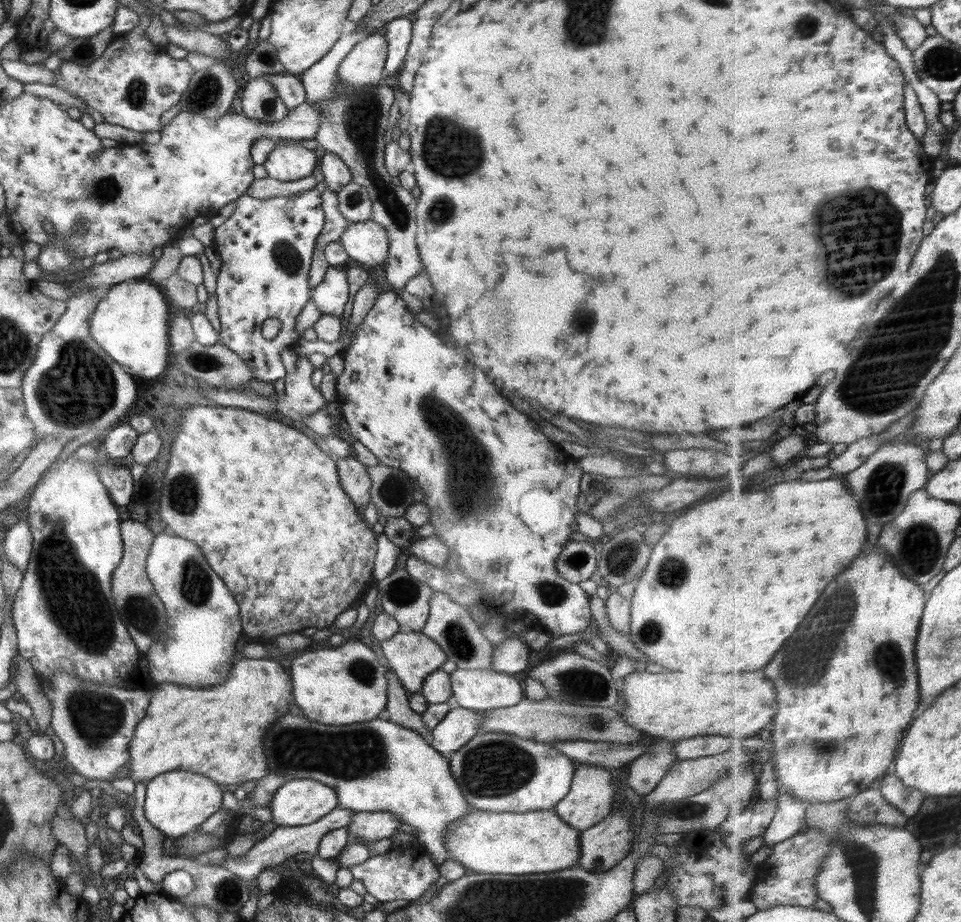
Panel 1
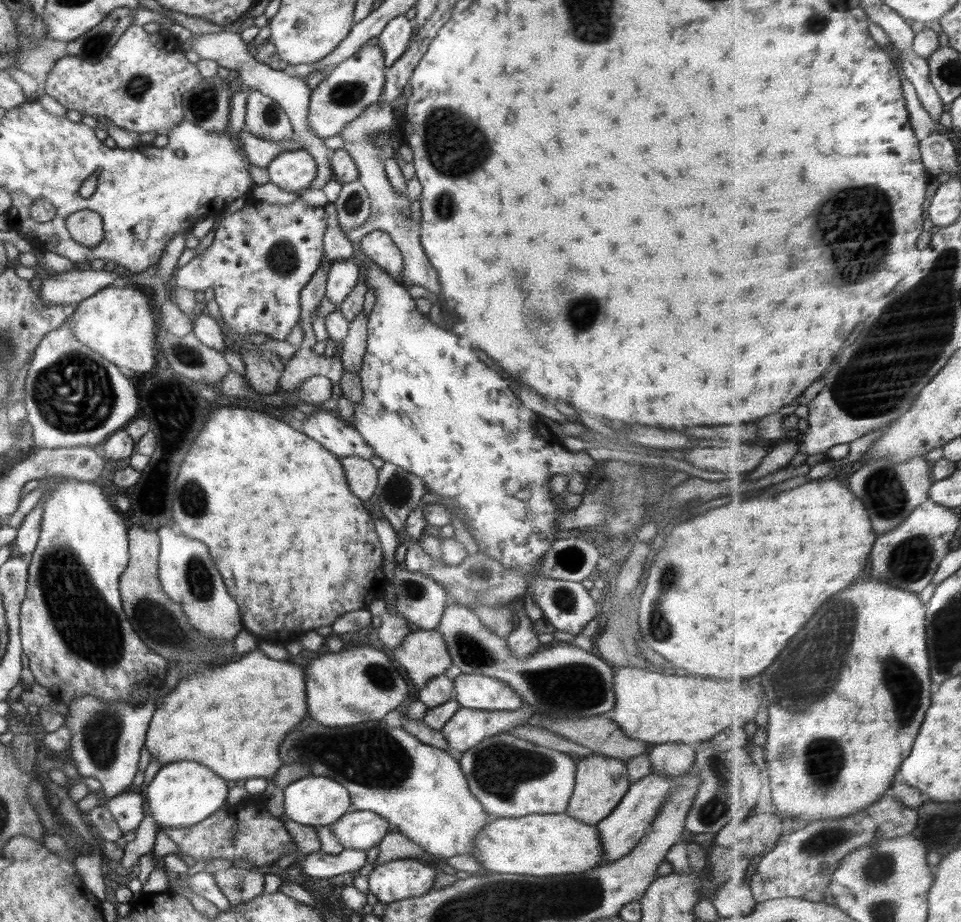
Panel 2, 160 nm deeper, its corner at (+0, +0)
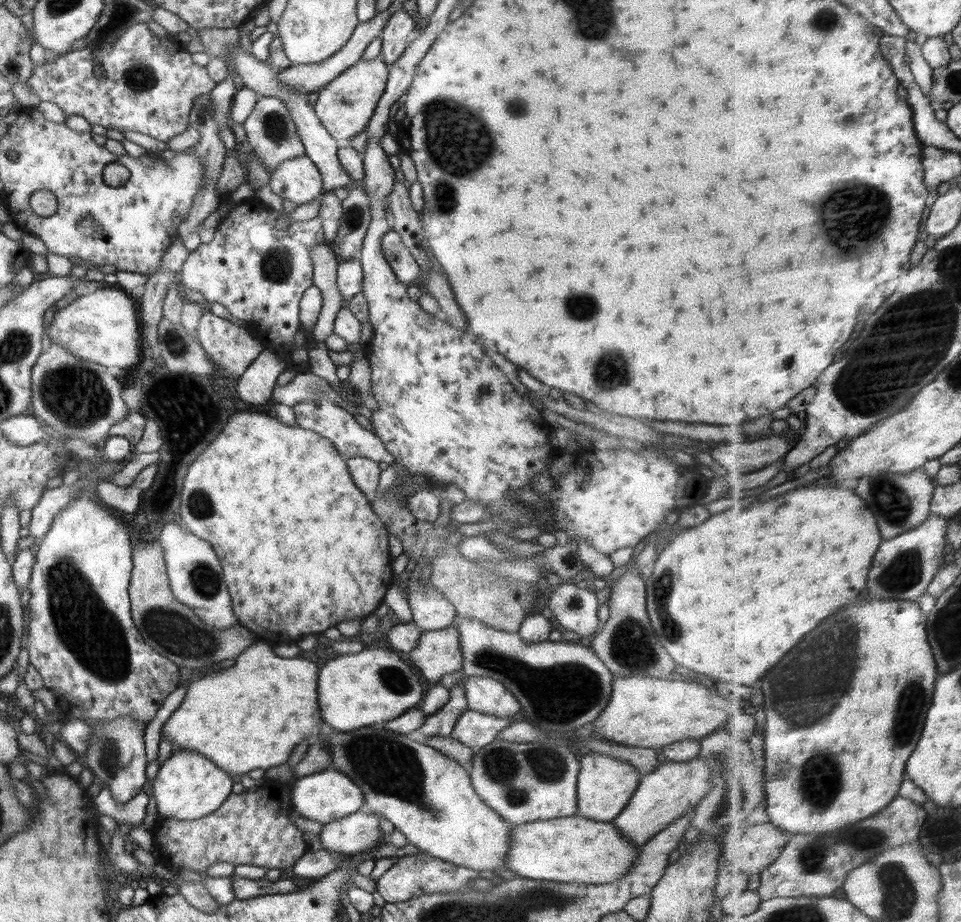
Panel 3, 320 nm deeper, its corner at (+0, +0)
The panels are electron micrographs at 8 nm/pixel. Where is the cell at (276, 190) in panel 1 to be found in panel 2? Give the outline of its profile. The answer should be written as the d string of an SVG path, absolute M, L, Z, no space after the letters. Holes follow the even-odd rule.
M222 31L214 34L201 34L200 36L193 36L194 42L192 43L191 50L200 56L200 59L207 59L217 62L222 72L236 70L238 71L238 83L248 87L249 90L258 90L262 94L269 96L275 100L284 113L288 116L293 128L294 137L301 144L301 148L309 152L314 160L317 162L317 175L314 181L310 183L308 189L323 189L328 182L334 180L331 155L332 151L324 144L324 139L318 138L310 128L308 123L308 109L309 100L311 97L310 88L307 86L306 81L300 78L292 77L284 71L273 70L270 66L256 62L253 54L249 53L246 43L242 40L240 32Z

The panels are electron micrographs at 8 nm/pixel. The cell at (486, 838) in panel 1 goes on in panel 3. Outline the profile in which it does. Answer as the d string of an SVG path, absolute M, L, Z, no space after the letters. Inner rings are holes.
M582 816L535 820L512 825L506 870L532 880L575 882L576 884L612 884L633 865L638 847L629 843L612 822L600 822Z

